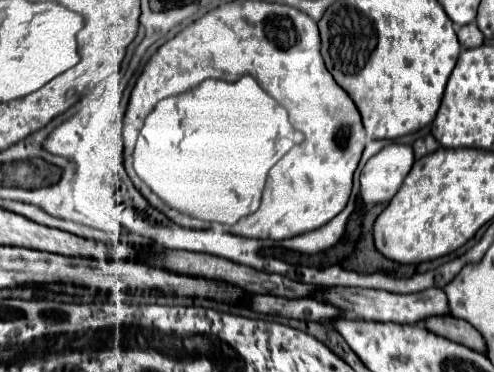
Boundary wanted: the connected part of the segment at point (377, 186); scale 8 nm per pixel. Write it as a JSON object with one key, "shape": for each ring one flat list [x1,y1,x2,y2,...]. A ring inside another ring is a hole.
{"shape":[[399,142,387,144,379,154,369,158,359,176,363,202,365,204,389,202,399,190,403,178,409,174,413,162,415,162,413,148,409,144]]}

